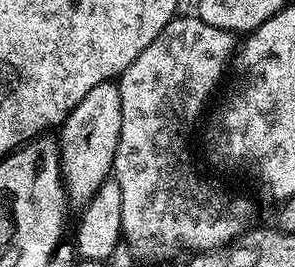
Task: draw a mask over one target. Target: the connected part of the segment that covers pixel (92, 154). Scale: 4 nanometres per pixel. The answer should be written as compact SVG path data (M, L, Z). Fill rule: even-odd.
M117 82L101 83L96 85L96 89L88 89L88 97L72 109L60 128L60 174L71 204L88 204L106 180L111 178L121 132L122 102Z

